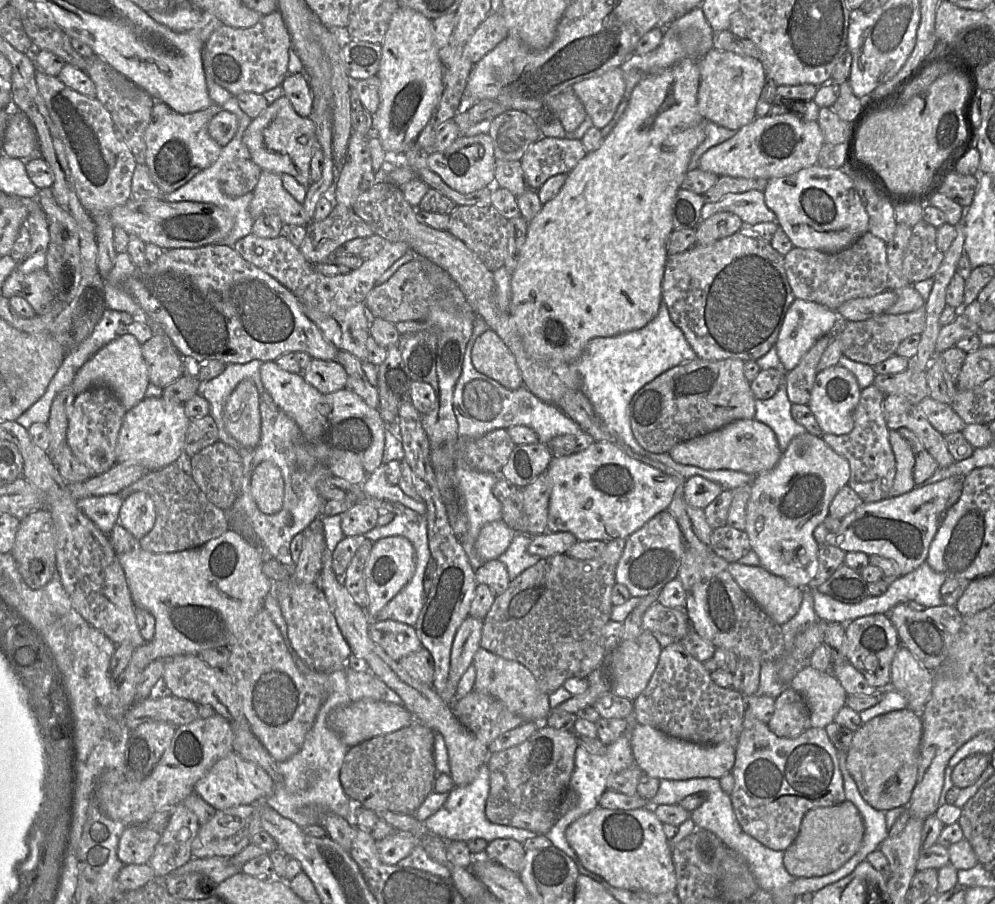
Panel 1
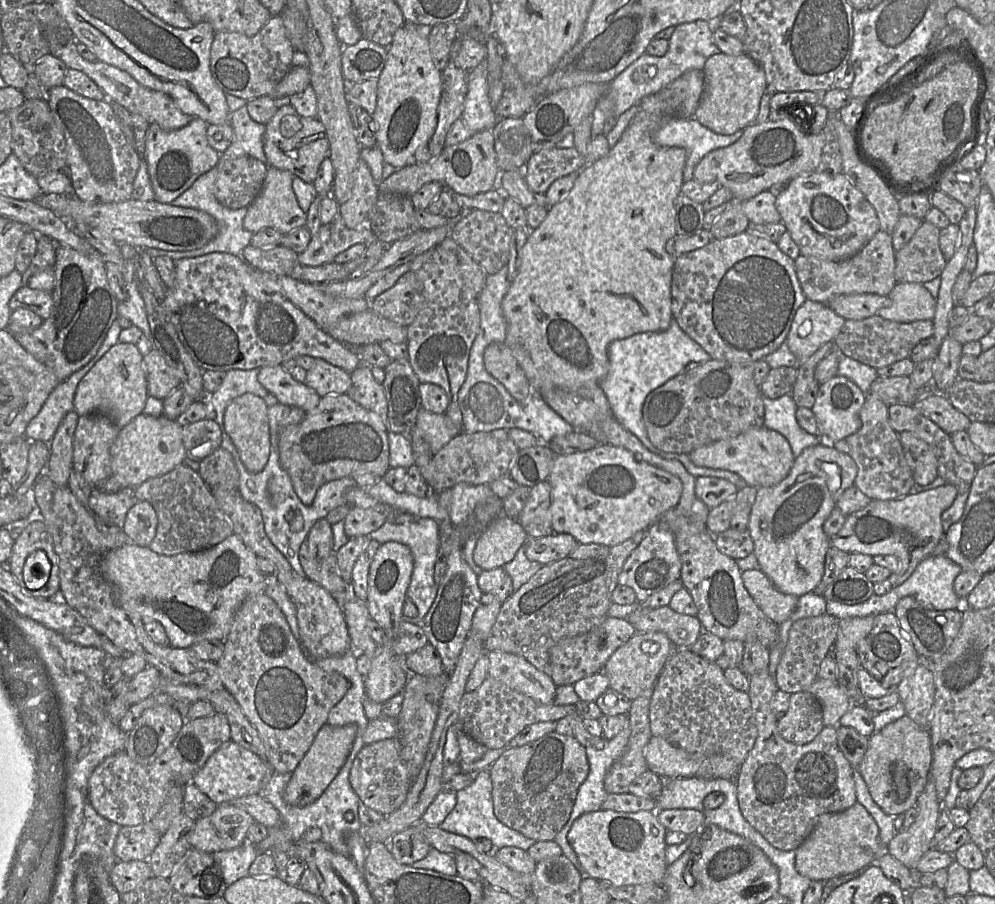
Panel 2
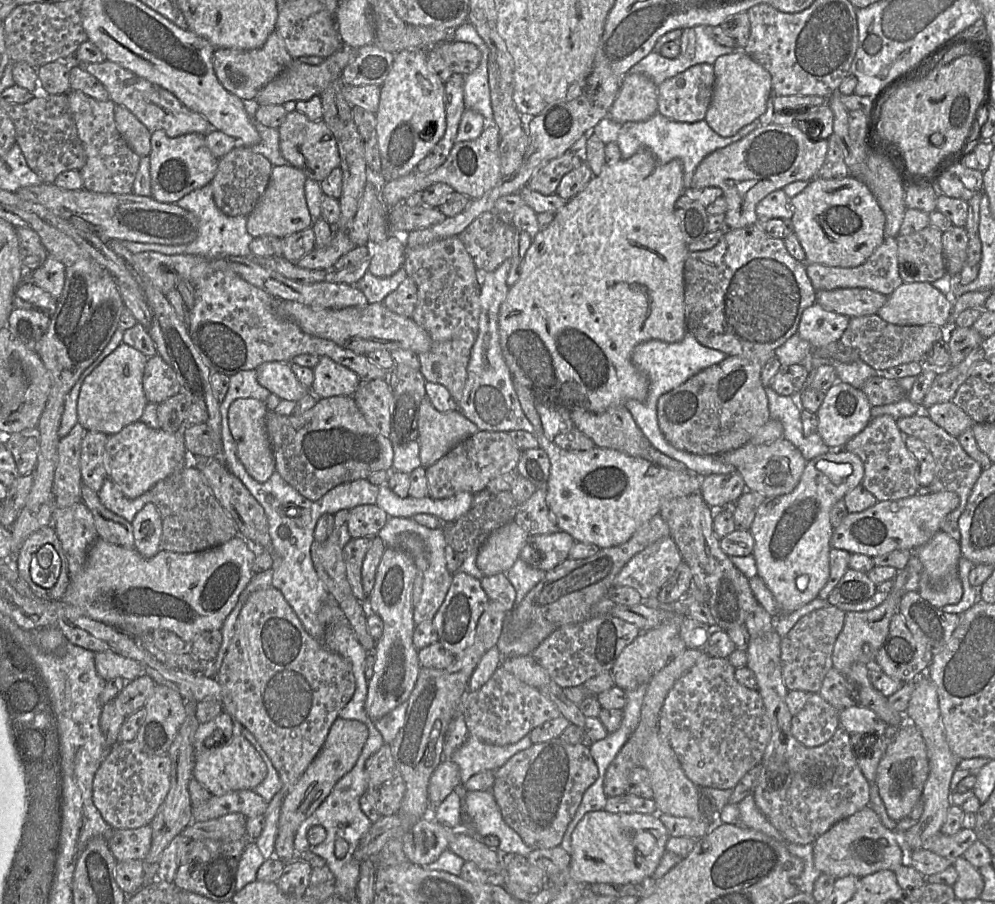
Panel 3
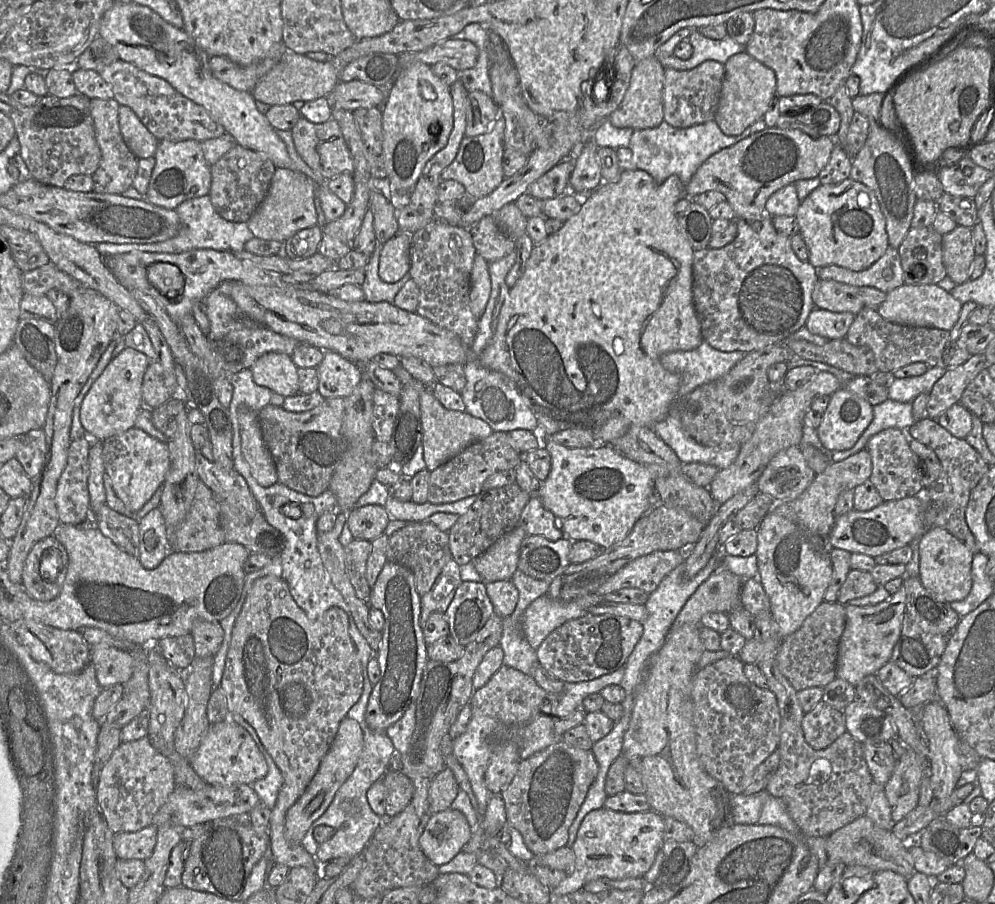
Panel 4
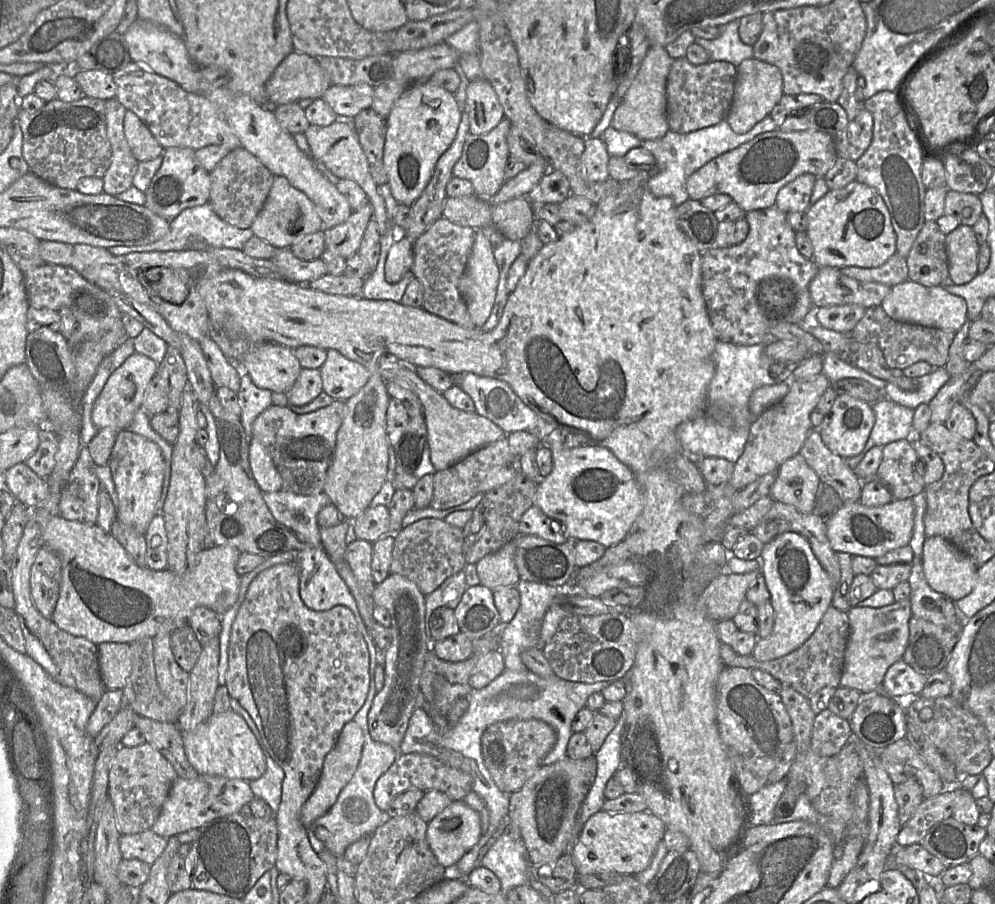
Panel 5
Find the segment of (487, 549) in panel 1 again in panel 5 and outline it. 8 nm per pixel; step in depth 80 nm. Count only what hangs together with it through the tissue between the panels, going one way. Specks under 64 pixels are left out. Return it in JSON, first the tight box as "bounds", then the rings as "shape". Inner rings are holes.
{"bounds":[475,540,520,591],"shape":[[[511,540],[475,564],[480,585],[491,591],[507,586],[516,587],[520,577],[515,563],[515,549],[515,541]]]}

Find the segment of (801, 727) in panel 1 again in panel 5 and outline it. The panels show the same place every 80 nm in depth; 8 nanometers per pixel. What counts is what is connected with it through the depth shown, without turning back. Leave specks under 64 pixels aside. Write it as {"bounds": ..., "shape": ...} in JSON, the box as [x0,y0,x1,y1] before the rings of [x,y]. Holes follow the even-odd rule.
{"bounds":[811,708,851,756],"shape":[[[827,708],[816,714],[812,729],[811,748],[820,756],[834,756],[848,743],[851,735],[849,721]]]}

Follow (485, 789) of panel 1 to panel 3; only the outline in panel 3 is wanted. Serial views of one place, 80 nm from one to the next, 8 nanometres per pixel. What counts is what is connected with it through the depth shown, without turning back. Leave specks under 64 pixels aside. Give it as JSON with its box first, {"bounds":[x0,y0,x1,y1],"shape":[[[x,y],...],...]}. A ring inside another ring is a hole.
{"bounds":[456,790,533,857],"shape":[[[491,790],[467,791],[462,798],[461,817],[461,828],[456,831],[464,831],[476,837],[496,836],[499,839],[497,851],[502,854],[516,853],[527,857],[533,850],[525,844],[521,836],[504,821]]]}

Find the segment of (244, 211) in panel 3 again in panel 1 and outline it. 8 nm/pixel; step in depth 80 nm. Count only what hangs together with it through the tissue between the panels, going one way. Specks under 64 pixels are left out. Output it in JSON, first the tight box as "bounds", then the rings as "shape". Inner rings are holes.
{"bounds":[220,159,262,198],"shape":[[[251,159],[234,161],[224,166],[220,172],[221,190],[232,198],[251,193],[255,190],[262,172]]]}

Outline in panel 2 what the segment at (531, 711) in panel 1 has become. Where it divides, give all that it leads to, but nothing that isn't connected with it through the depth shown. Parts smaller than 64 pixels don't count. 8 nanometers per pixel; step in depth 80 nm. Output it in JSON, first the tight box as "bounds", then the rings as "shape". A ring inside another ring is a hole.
{"bounds":[486,650,557,705],"shape":[[[500,650],[486,651],[488,677],[545,705],[554,703],[557,686],[551,676],[539,671],[525,658]]]}

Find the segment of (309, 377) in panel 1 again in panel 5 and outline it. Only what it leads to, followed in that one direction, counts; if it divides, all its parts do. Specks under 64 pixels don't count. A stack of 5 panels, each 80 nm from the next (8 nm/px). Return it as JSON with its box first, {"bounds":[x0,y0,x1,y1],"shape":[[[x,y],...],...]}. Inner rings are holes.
{"bounds":[319,349,370,402],"shape":[[[335,349],[327,350],[327,358],[319,370],[323,382],[323,391],[333,399],[345,402],[357,394],[366,385],[370,377],[368,370],[362,364],[346,358]]]}

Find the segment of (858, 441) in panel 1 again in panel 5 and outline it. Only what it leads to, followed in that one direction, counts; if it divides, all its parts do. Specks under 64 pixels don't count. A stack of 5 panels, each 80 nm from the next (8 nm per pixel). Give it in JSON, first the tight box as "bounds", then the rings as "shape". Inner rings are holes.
{"bounds":[877,439,926,499],"shape":[[[910,439],[891,442],[883,447],[877,479],[891,492],[894,499],[912,499],[926,486],[921,480],[920,458]]]}

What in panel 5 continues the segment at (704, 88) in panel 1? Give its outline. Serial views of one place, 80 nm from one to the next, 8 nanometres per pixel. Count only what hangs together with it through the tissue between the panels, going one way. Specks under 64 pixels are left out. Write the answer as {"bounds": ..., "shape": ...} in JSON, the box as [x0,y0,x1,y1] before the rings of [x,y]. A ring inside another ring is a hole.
{"bounds":[725,58,783,134],"shape":[[[756,58],[745,59],[737,66],[733,100],[725,121],[735,133],[743,134],[769,116],[783,94],[783,77],[779,68]]]}

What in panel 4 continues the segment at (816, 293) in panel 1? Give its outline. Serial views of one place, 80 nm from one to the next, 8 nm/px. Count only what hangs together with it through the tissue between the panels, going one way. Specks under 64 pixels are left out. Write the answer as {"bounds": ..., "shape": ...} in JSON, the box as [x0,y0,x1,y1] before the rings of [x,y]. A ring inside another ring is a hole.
{"bounds":[817,245,905,294],"shape":[[[890,245],[885,254],[865,270],[854,271],[830,265],[817,268],[817,276],[821,280],[834,280],[859,287],[873,287],[886,294],[905,283],[899,253]]]}

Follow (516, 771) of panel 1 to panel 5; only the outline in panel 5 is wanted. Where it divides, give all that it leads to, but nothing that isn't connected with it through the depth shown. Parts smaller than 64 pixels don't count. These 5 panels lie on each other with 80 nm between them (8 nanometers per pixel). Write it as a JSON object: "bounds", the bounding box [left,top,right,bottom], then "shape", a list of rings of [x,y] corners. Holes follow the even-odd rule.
{"bounds":[508,756,591,865],"shape":[[[565,756],[552,764],[542,764],[521,789],[510,794],[508,816],[520,829],[532,865],[553,864],[570,849],[574,823],[591,786],[589,758],[574,760]]]}

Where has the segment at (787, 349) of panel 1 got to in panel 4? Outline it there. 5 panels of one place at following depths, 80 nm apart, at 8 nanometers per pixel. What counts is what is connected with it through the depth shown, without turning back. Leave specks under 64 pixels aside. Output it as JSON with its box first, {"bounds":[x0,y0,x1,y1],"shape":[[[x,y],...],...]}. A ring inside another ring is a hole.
{"bounds":[805,307,855,341],"shape":[[[814,307],[810,312],[805,327],[812,334],[827,341],[845,338],[855,315],[850,312],[830,312]]]}

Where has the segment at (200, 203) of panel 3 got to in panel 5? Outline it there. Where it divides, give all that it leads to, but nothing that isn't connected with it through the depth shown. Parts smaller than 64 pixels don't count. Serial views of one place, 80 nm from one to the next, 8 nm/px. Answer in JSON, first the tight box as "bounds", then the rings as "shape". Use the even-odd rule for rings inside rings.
{"bounds":[108,202,254,255],"shape":[[[210,202],[187,208],[170,222],[169,232],[161,239],[144,245],[136,246],[113,246],[108,251],[115,255],[125,255],[131,252],[150,251],[182,251],[207,247],[229,248],[243,250],[245,243],[254,235],[250,228],[241,229],[235,227],[223,219],[213,210]]]}

